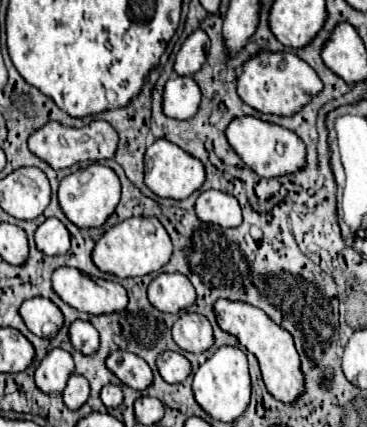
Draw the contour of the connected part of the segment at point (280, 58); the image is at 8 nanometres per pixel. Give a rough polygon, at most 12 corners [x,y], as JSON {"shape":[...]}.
{"shape":[[261,52],[237,92],[263,114],[293,116],[323,84],[291,52]]}

